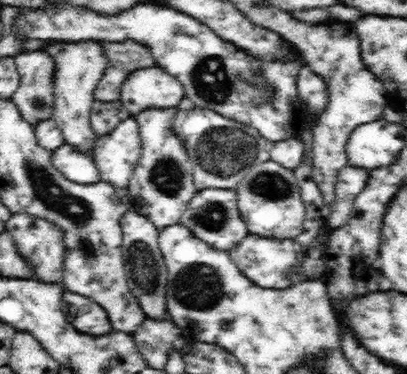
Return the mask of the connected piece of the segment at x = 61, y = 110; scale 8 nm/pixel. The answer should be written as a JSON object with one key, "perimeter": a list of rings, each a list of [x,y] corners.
{"perimeter":[[[81,41],[78,43],[52,42],[42,48],[50,53],[55,64],[53,75],[54,105],[51,118],[61,128],[66,144],[82,151],[93,152],[94,142],[98,139],[90,127],[90,111],[95,102],[94,90],[107,67],[104,42]]]}

